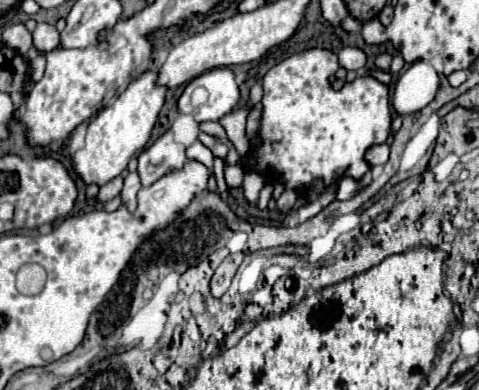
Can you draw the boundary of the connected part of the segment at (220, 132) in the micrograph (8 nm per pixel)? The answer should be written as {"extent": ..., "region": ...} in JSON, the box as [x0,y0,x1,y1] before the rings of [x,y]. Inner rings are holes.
{"extent":[199,122,230,145],"region":[[[218,122],[201,123],[201,125],[199,125],[199,130],[215,137],[226,145],[230,143],[224,128]]]}

